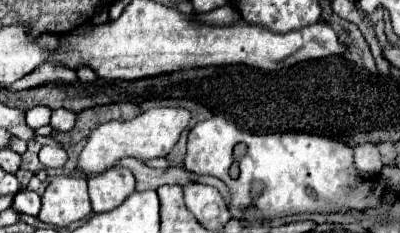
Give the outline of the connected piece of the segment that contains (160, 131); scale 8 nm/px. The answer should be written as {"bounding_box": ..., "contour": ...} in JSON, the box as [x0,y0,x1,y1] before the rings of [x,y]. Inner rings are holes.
{"bounding_box":[76,106,192,172],"contour":[[[174,106],[174,108],[150,108],[146,112],[142,112],[140,116],[126,120],[126,122],[108,122],[98,126],[90,138],[88,144],[84,146],[76,168],[84,170],[84,172],[104,172],[108,170],[114,162],[118,162],[120,158],[138,158],[138,160],[150,160],[150,158],[160,158],[166,156],[172,146],[178,142],[182,130],[188,126],[192,114],[186,108]]]}

